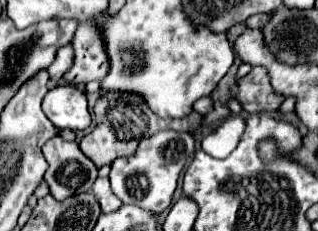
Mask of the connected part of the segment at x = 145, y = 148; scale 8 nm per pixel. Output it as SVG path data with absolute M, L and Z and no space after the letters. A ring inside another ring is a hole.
M177 131L155 133L153 137L143 139L133 155L119 157L113 161L109 173L111 189L125 205L137 205L141 209L161 213L171 205L179 173L185 167L185 163L191 161L193 153L195 141L191 133L177 133Z

